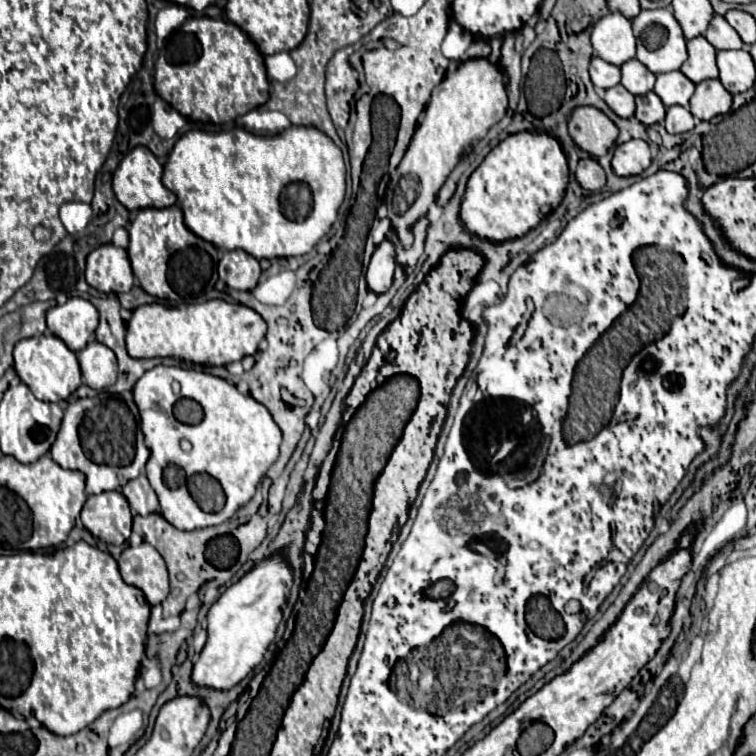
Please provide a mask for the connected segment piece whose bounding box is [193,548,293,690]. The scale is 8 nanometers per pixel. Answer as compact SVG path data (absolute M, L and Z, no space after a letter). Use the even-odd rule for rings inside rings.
M285 548L253 564L253 568L231 584L207 614L207 644L193 666L193 682L217 690L233 688L241 682L263 658L267 646L275 640L275 630L283 618L289 588L293 584L293 568Z

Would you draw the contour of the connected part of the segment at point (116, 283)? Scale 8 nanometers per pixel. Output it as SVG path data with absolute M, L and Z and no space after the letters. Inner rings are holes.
M103 244L87 256L87 284L99 292L129 292L133 288L133 270L125 248Z

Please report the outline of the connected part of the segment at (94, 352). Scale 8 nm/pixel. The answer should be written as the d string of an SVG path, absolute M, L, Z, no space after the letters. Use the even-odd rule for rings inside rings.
M93 340L83 350L77 352L77 360L81 366L83 382L95 390L103 390L117 380L117 362L115 352L101 342Z

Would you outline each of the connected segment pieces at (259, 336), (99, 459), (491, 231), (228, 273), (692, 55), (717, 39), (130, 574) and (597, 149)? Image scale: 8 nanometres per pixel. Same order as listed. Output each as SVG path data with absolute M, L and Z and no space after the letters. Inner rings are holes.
M206 300L182 302L175 307L168 307L155 302L133 310L133 316L127 324L125 343L131 358L171 356L203 366L225 366L241 360L247 354L255 354L259 342L265 338L265 332L265 320L243 304Z
M95 396L77 398L67 406L51 456L61 468L83 472L86 494L93 495L117 490L137 478L145 468L149 450L137 442L137 420L121 396Z
M543 130L511 134L499 142L471 174L461 204L461 220L467 230L495 242L519 238L555 210L565 194L567 176L569 166L565 152L553 134Z
M243 250L223 252L221 260L217 262L219 278L235 290L253 290L261 276L259 260Z
M693 38L687 40L687 52L689 58L683 62L681 72L695 84L709 80L709 78L717 78L719 70L717 70L717 62L715 62L715 54L717 50L703 38Z
M719 14L713 16L711 26L707 28L705 38L717 48L717 50L741 50L745 44L739 38L739 34L727 24L727 20Z
M143 542L141 546L133 548L125 548L121 558L119 558L119 570L121 570L121 576L127 584L143 590L147 602L153 606L153 604L159 604L167 594L169 594L169 580L167 580L167 568L165 568L165 562L161 558L161 554L147 542Z
M579 106L569 118L569 134L581 150L599 158L615 146L619 130L599 108Z

